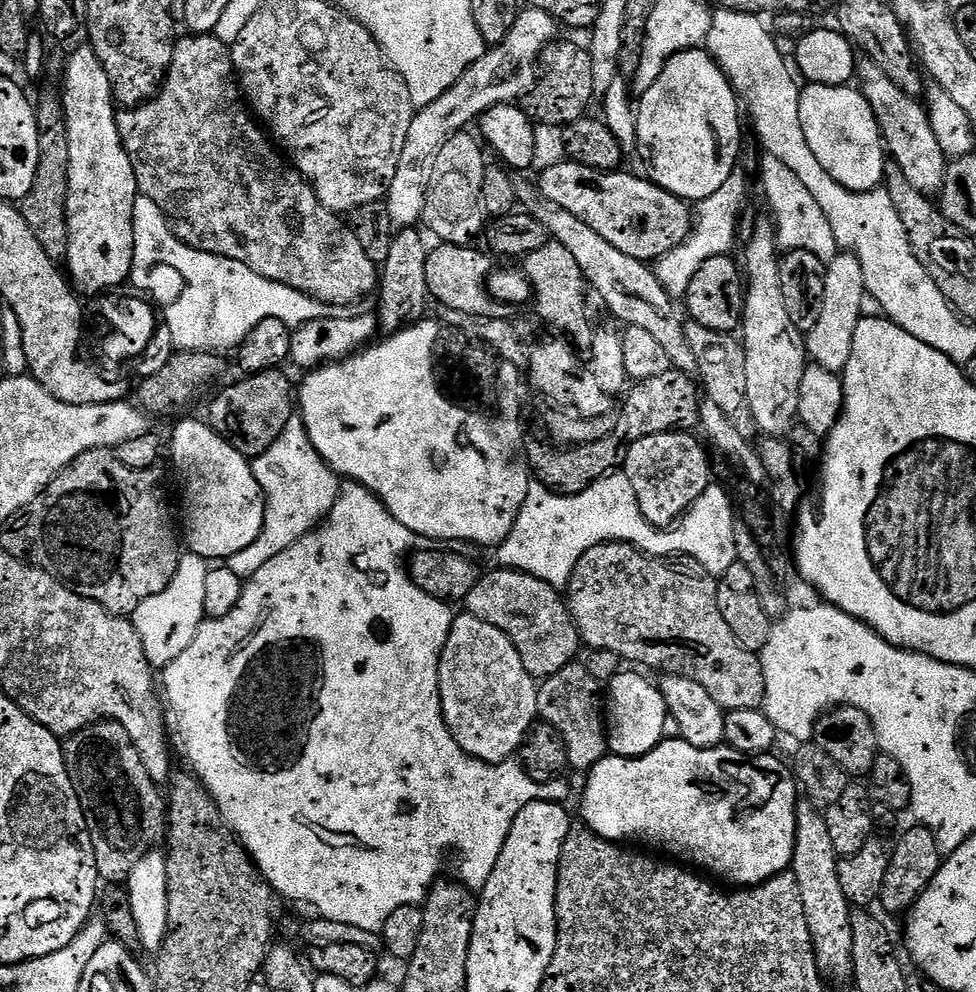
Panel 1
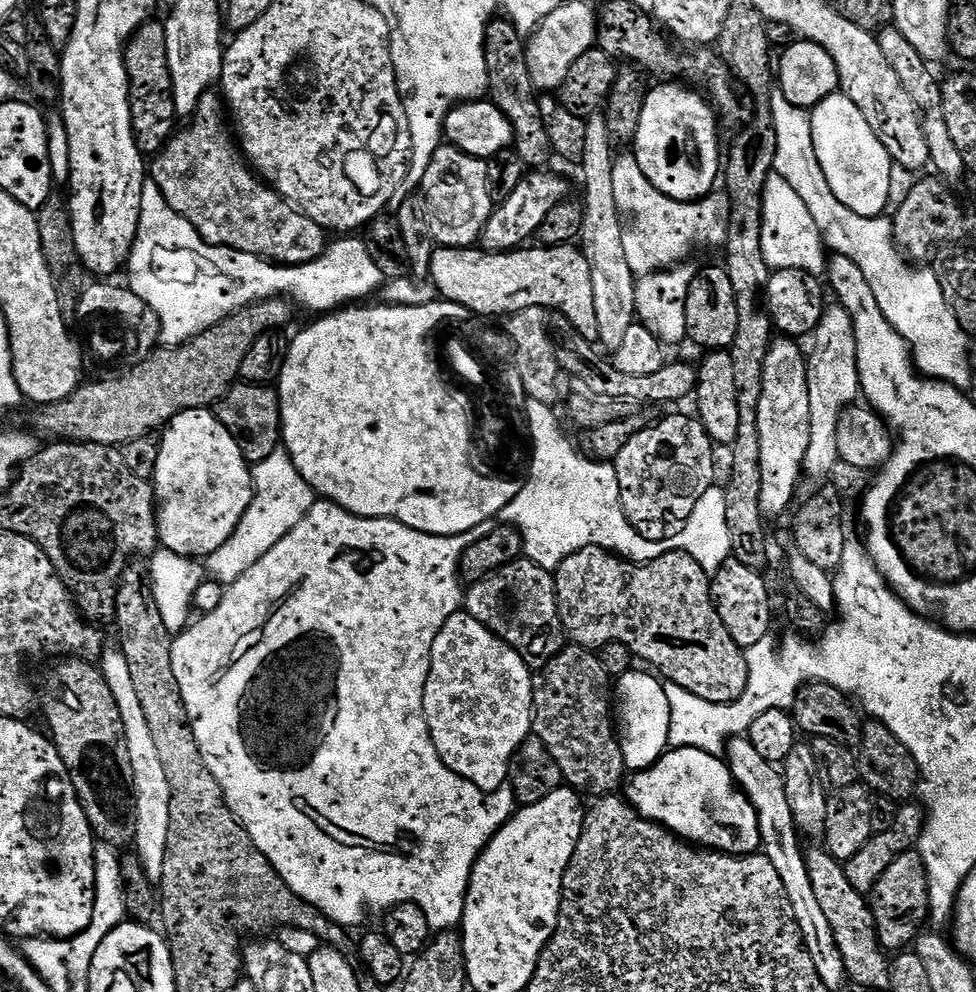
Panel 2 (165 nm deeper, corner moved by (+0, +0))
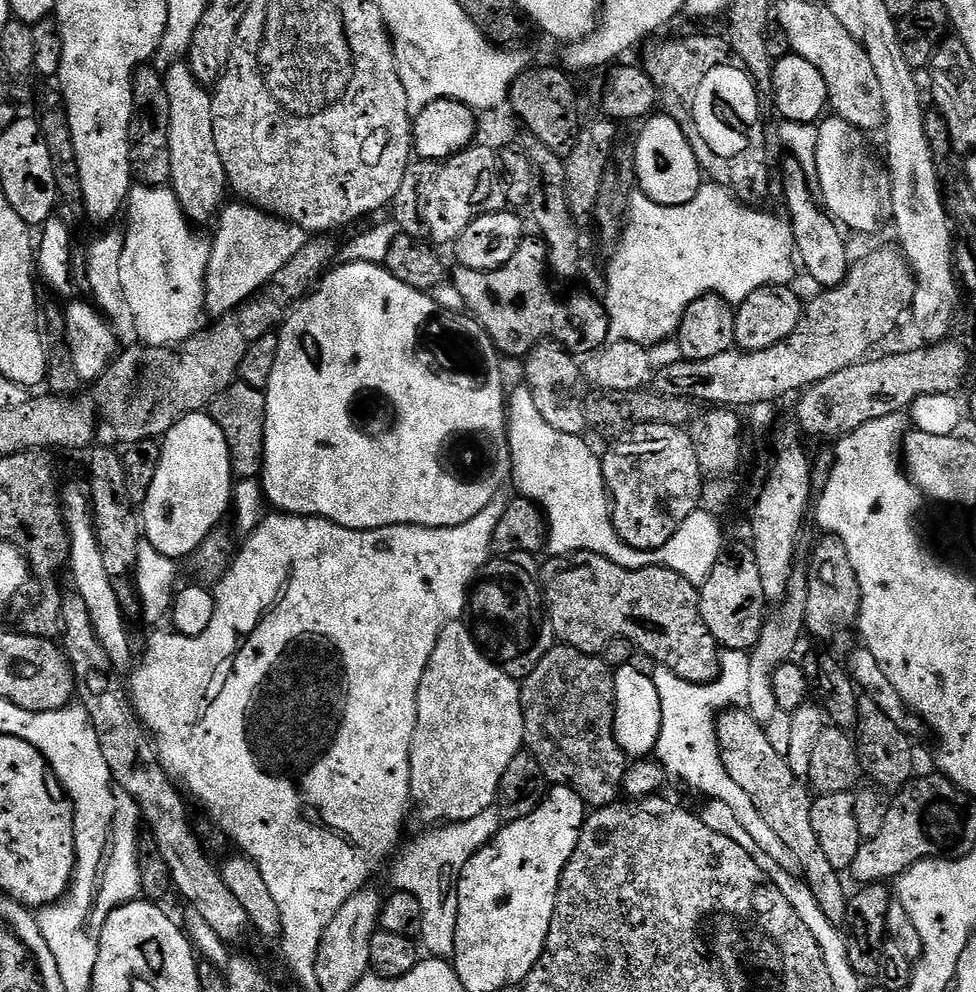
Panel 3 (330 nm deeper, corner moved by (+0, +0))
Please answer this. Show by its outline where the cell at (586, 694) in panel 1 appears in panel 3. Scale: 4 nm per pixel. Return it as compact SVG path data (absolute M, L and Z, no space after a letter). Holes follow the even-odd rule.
M557 643L520 684L524 748L536 759L538 766L542 766L542 774L549 785L574 790L574 794L578 794L578 798L582 798L592 810L605 808L621 795L624 776L630 767L629 757L618 746L614 734L615 681L614 668L599 655L591 656L568 644Z

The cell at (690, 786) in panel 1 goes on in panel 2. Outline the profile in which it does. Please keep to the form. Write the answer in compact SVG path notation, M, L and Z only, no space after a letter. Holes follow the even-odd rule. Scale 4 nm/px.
M672 748L658 763L641 772L632 772L627 781L626 799L639 816L661 824L681 840L705 850L728 852L732 856L750 856L760 848L758 814L748 796L737 786L732 771L721 757L697 748Z

